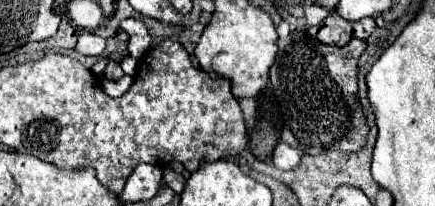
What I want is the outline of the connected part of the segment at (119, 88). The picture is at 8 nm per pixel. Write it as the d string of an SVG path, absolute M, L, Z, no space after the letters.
M122 76L120 80L102 80L102 88L104 88L106 94L118 98L118 96L128 92L128 88L132 86L132 80L134 78L130 78L130 76Z

